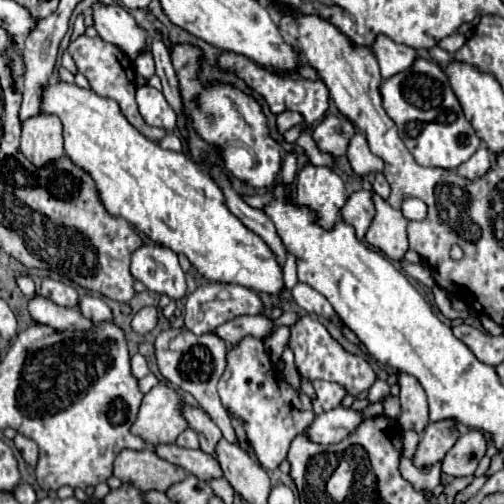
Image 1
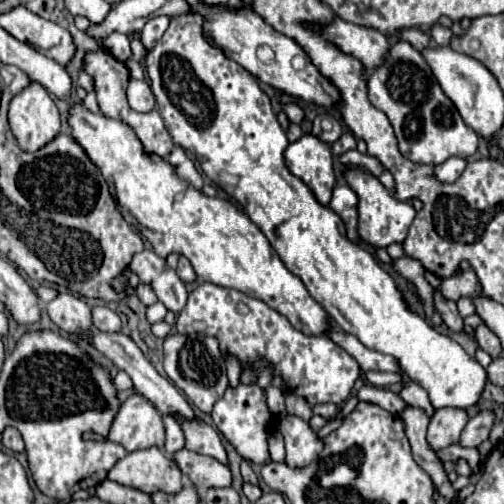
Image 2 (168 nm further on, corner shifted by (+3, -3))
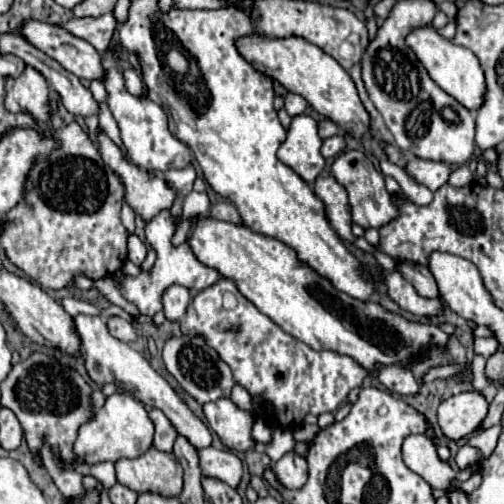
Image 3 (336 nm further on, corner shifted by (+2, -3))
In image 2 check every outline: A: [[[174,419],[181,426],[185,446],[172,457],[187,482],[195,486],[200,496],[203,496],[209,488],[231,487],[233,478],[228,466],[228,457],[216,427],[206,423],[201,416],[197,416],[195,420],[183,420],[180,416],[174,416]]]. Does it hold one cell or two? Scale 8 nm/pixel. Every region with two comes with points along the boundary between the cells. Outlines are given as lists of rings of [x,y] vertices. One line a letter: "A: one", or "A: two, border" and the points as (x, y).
A: two, border (183, 447), (215, 457), (227, 464)

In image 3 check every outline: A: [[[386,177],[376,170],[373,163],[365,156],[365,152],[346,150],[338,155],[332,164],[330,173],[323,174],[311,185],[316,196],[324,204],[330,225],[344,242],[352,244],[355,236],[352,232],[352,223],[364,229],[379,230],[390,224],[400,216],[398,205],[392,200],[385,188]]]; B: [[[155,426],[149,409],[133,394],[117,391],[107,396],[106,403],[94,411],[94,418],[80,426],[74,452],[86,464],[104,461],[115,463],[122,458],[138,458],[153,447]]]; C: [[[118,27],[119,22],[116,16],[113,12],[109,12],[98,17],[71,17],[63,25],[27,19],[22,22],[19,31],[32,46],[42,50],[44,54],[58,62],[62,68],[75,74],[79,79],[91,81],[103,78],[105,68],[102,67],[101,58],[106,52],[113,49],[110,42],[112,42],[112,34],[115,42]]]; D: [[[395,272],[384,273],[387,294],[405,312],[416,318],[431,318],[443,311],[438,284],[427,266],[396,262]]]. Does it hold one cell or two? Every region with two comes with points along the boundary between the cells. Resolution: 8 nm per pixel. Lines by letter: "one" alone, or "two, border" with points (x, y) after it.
A: two, border (328, 173), (345, 189), (353, 221)
B: one
C: two, border (62, 27), (65, 27), (77, 37), (85, 39), (102, 55)
D: two, border (397, 268), (417, 293), (426, 298), (440, 299)

